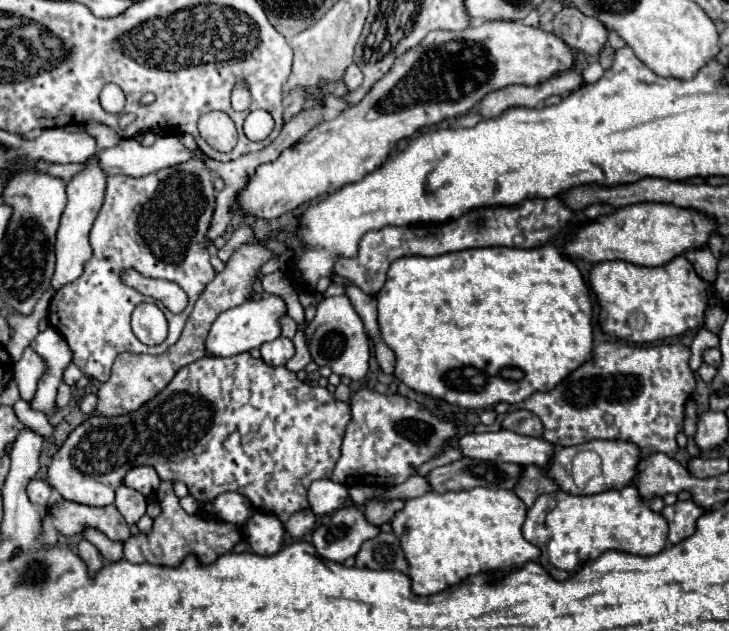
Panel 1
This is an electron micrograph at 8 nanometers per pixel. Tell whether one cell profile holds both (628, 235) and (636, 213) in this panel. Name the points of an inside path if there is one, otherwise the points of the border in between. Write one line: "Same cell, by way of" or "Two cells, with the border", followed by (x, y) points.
Same cell, by way of (628, 218)

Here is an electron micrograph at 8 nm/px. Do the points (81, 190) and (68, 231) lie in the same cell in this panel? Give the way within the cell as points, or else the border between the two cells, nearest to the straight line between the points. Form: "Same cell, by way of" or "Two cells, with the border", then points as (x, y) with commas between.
Same cell, by way of (74, 211)

